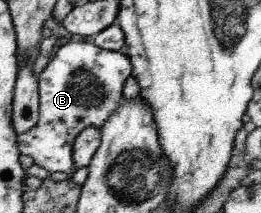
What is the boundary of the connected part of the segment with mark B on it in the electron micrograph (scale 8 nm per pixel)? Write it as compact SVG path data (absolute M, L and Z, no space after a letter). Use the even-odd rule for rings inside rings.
M72 38L60 46L48 65L39 73L38 90L38 117L35 124L26 133L16 137L16 149L21 154L28 155L33 163L48 171L48 173L62 172L71 175L75 170L72 161L72 144L78 133L86 127L100 129L106 119L118 109L118 101L122 101L122 87L131 73L130 61L124 53L100 49L93 43L79 38Z

